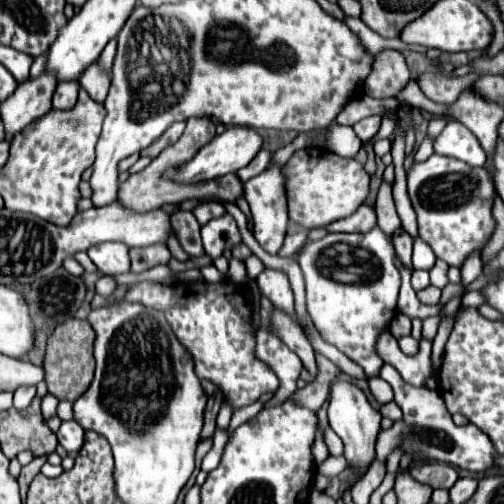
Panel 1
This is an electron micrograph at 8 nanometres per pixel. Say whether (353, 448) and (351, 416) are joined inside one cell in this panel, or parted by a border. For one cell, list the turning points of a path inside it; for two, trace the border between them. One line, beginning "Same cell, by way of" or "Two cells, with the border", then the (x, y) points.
Same cell, by way of (355, 433)

